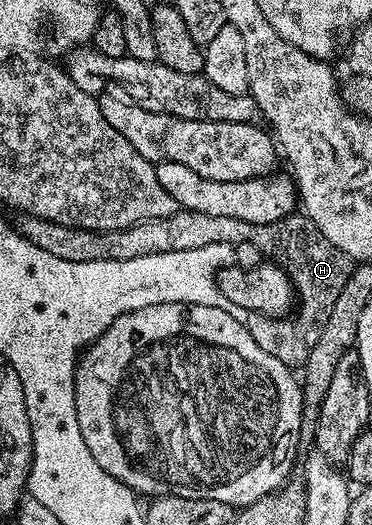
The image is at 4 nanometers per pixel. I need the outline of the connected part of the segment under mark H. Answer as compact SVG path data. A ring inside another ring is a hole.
M179 209L165 219L148 219L121 230L81 230L78 227L63 226L34 215L22 216L19 230L36 247L52 253L65 261L129 261L152 253L175 253L183 249L203 249L203 245L220 243L250 243L261 250L270 263L276 263L289 275L293 290L299 302L288 317L265 317L260 320L262 331L256 332L259 349L271 353L291 369L300 368L307 361L327 317L331 305L339 297L343 285L347 285L355 263L345 255L304 213L294 213L267 225L255 225L251 221L239 221L239 217L211 217L207 213L195 213Z

